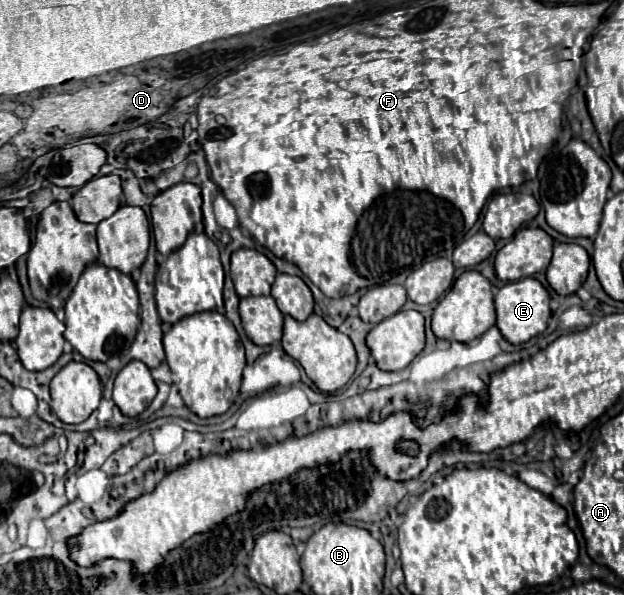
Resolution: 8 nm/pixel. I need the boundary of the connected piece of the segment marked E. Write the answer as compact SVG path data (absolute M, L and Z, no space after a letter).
M530 276L504 284L498 290L498 294L494 296L494 304L496 304L496 316L498 316L496 326L500 328L502 336L512 344L522 344L538 334L542 334L552 316L548 290L536 278L530 278Z

